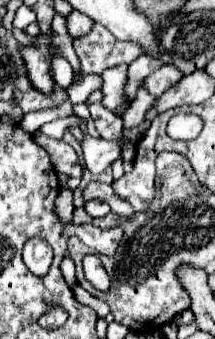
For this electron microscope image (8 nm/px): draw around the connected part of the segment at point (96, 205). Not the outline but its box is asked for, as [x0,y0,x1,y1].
[85,200,111,218]

